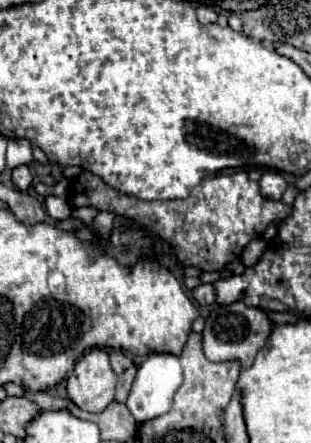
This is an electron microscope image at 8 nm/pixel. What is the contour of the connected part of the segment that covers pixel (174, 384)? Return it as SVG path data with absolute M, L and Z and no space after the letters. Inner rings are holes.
M151 353L137 371L137 377L133 381L129 399L127 399L127 409L131 411L131 415L135 417L137 423L145 423L153 417L159 417L163 413L167 413L171 409L173 403L173 395L179 389L183 381L183 369L181 369L181 361L177 355L171 353Z

